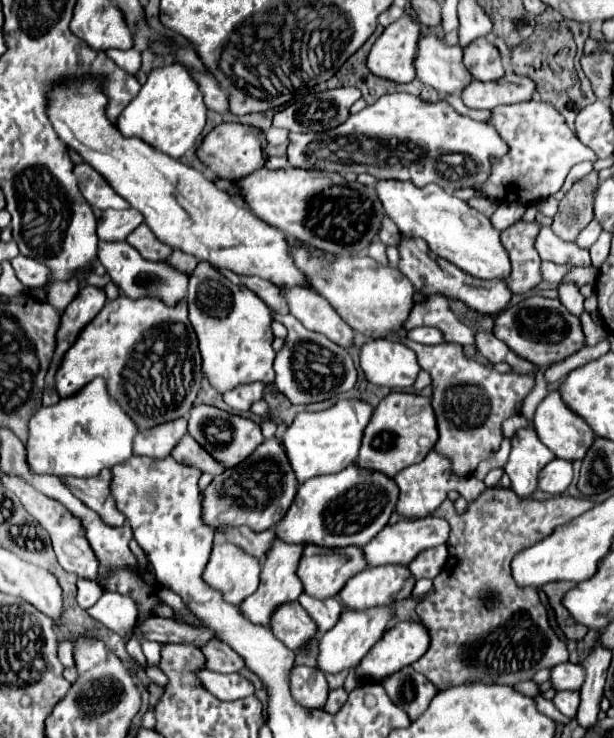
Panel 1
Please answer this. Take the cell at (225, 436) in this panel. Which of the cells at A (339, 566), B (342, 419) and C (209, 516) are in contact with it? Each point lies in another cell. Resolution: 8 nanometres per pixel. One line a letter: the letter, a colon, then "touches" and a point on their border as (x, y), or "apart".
A: apart
B: apart
C: touches (246, 457)

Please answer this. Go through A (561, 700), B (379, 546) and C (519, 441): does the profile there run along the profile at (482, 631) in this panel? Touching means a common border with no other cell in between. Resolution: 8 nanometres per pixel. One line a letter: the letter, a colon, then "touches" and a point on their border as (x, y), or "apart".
A: apart
B: touches (448, 524)
C: touches (518, 496)

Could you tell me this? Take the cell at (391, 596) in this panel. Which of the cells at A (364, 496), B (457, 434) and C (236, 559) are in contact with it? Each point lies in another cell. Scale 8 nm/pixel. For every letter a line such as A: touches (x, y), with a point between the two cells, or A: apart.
A: apart
B: apart
C: apart

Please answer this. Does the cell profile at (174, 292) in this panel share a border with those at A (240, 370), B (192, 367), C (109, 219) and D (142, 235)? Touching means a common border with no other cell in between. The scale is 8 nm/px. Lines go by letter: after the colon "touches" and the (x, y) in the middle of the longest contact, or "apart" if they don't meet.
A: touches (187, 287)
B: touches (153, 296)
C: touches (112, 240)
D: touches (140, 253)

